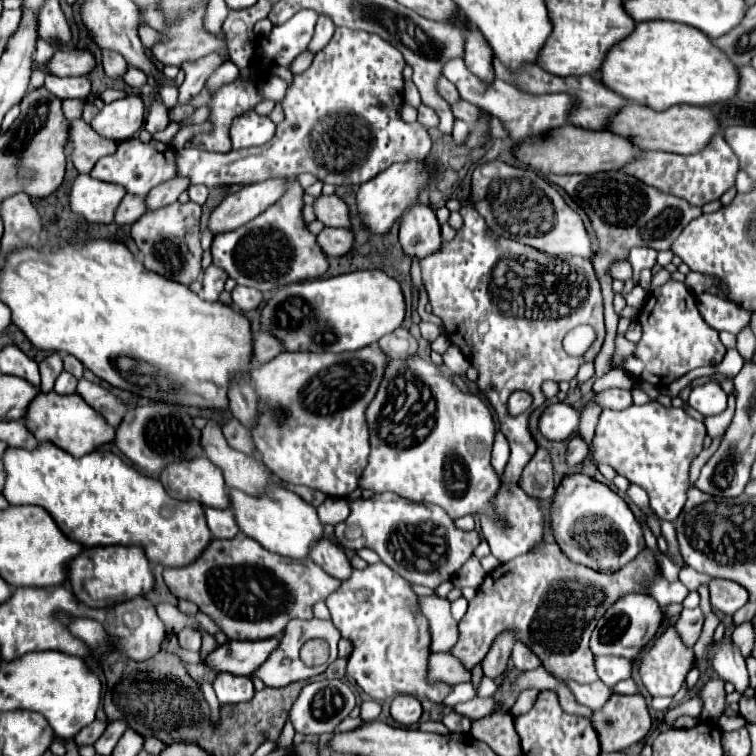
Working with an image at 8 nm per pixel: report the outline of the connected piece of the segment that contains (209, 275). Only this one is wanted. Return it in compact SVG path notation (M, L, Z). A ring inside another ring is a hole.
M209 266L205 272L203 272L203 298L205 300L219 300L219 294L221 294L221 290L223 290L223 284L225 284L225 280L227 280L227 274L221 270L221 268L217 268L217 266Z

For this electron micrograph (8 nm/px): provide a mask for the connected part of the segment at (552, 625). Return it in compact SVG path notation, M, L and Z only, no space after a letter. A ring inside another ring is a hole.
M539 542L527 554L497 566L487 574L479 586L477 596L469 602L469 610L459 622L459 642L451 650L469 670L479 664L491 640L507 628L517 630L517 640L525 642L557 678L571 678L581 684L599 680L595 672L595 658L589 650L589 638L611 604L625 594L649 594L643 580L653 580L659 564L649 548L645 548L633 562L617 572L595 572L573 564L557 544Z

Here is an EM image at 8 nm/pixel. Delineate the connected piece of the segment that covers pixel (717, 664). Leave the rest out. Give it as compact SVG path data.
M725 640L715 648L713 668L723 680L731 682L737 692L743 694L749 688L749 674L747 674L745 658L741 656L741 652L737 652L737 648L731 642Z

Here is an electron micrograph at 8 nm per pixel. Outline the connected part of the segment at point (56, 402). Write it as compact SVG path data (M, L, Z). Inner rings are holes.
M39 392L29 404L23 422L39 442L51 442L77 458L115 438L115 430L109 428L109 424L105 424L105 420L101 420L101 416L97 416L97 412L93 412L93 408L89 408L89 404L85 404L85 400L81 400L77 394L61 396L57 392Z

